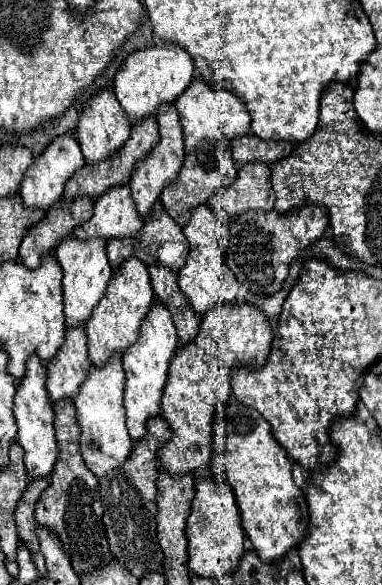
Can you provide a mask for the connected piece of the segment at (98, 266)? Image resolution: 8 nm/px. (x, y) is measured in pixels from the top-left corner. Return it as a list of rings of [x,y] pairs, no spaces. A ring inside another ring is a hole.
[[[65,239],[61,247],[57,247],[55,257],[63,269],[63,293],[65,293],[65,325],[67,327],[85,327],[91,319],[93,309],[105,297],[109,279],[113,271],[109,267],[105,255],[105,243],[81,243],[79,239]]]

